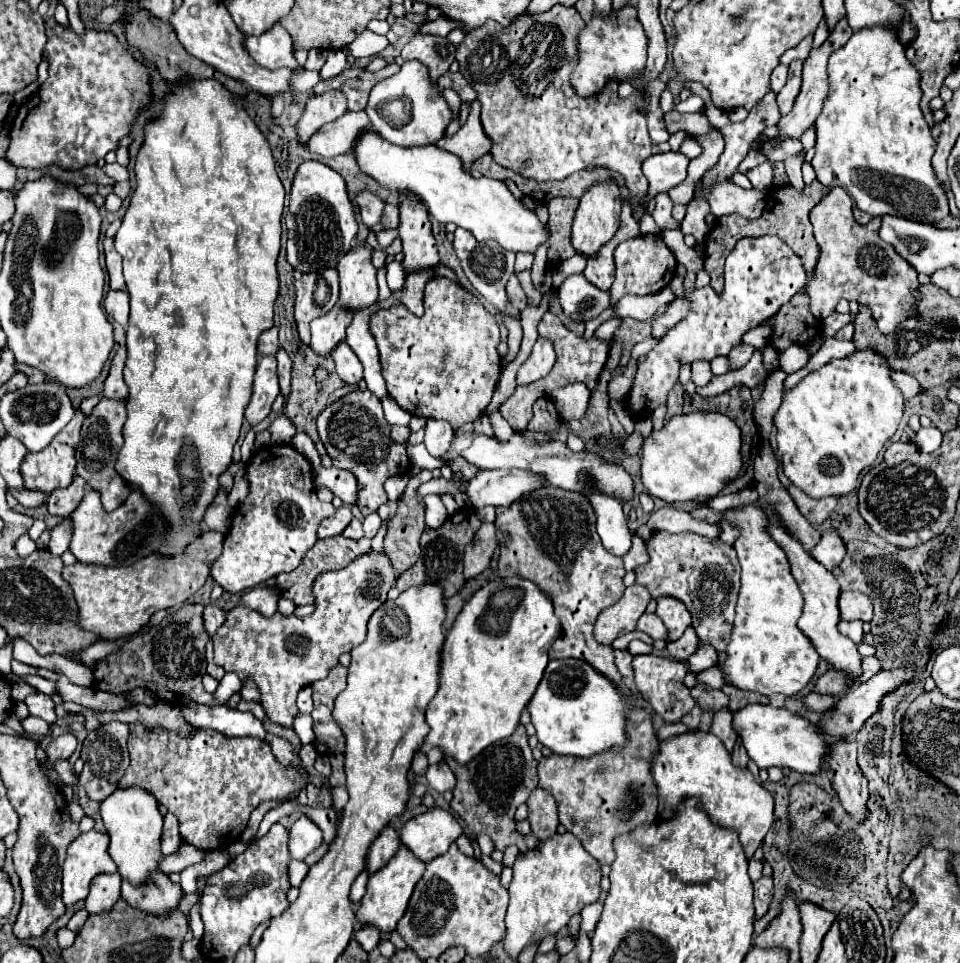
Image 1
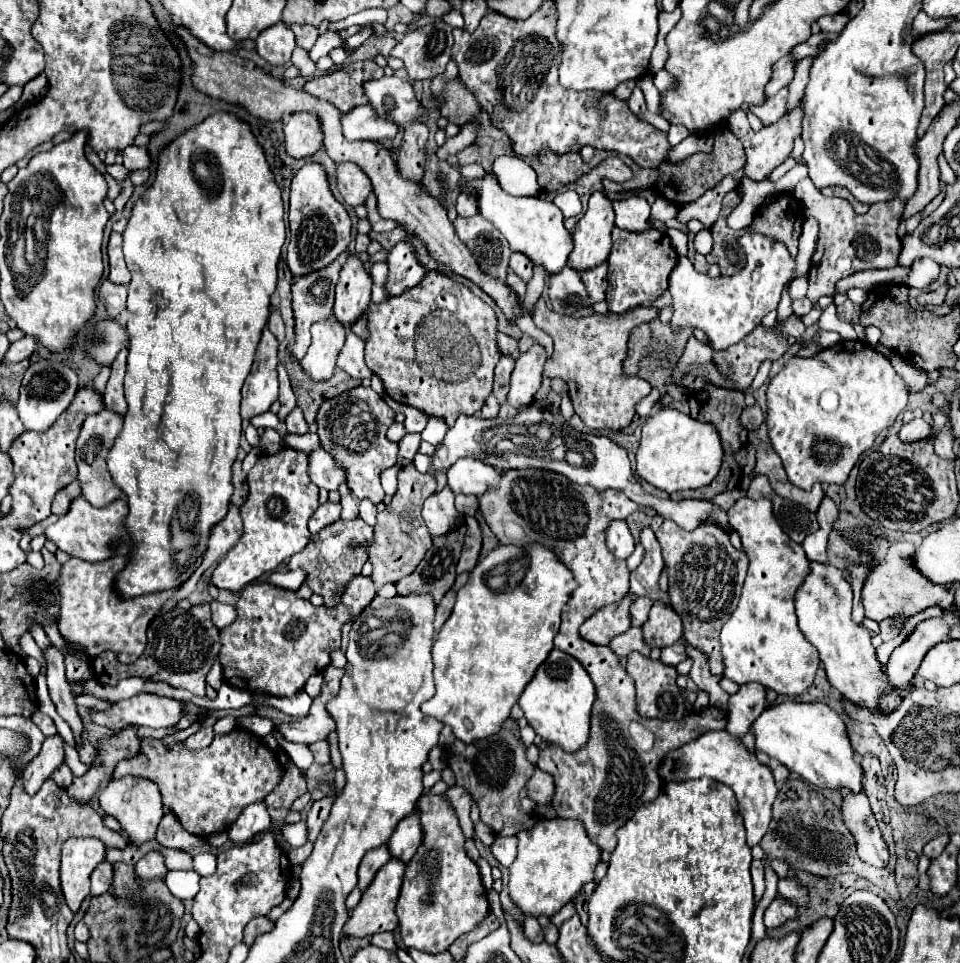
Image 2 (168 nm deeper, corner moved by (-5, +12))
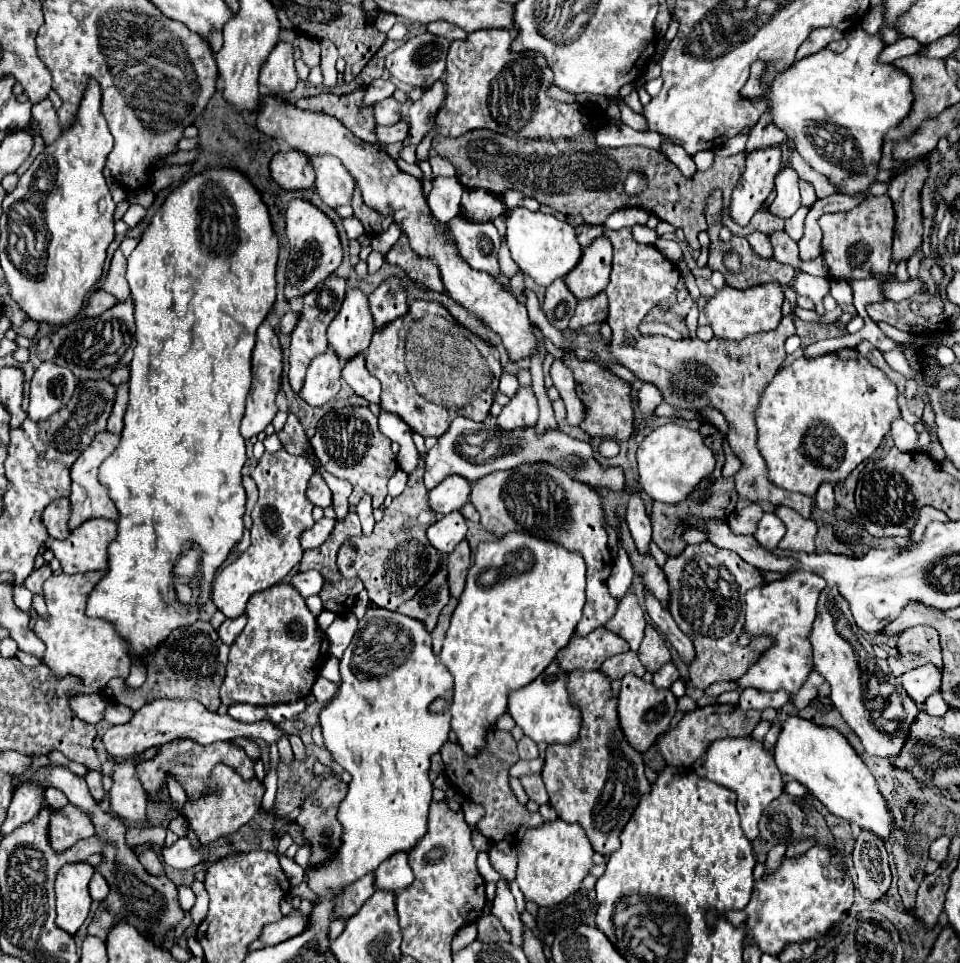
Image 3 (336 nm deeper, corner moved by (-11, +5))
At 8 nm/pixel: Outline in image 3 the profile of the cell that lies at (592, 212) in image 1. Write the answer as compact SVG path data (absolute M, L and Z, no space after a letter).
M607 237L593 239L593 243L583 249L579 263L565 277L567 287L573 291L577 299L593 297L607 287L611 273L611 259L613 251L611 241Z

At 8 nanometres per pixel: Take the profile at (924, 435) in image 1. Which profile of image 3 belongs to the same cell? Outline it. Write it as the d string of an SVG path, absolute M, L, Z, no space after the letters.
M897 419L897 421L893 421L893 425L891 425L891 435L893 435L895 447L897 447L899 451L915 451L919 433L915 431L913 425L905 423L903 419Z

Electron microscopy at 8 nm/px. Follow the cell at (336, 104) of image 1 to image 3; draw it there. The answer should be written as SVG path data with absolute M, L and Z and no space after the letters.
M285 151L277 153L271 161L273 179L285 189L307 189L315 181L315 171L311 171L311 163L307 163L309 155L303 151Z

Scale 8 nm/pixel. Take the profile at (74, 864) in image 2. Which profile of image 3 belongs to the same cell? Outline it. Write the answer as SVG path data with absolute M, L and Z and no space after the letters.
M85 861L67 863L57 873L57 881L55 881L57 925L71 935L77 933L77 929L83 925L83 921L89 915L91 895L87 883L91 881L93 873L95 867Z

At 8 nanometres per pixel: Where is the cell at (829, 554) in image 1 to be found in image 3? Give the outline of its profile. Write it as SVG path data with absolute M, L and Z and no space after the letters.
M823 483L819 487L819 491L815 493L815 507L819 507L819 511L833 511L837 507L831 483Z

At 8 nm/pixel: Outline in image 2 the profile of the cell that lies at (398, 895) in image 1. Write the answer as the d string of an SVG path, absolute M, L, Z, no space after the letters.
M389 860L373 878L369 888L363 892L361 902L353 908L349 920L343 926L343 936L351 938L371 938L377 932L393 932L397 928L397 916L395 916L395 904L397 904L397 892L401 890L401 876L405 872L405 864L395 864L395 860Z

